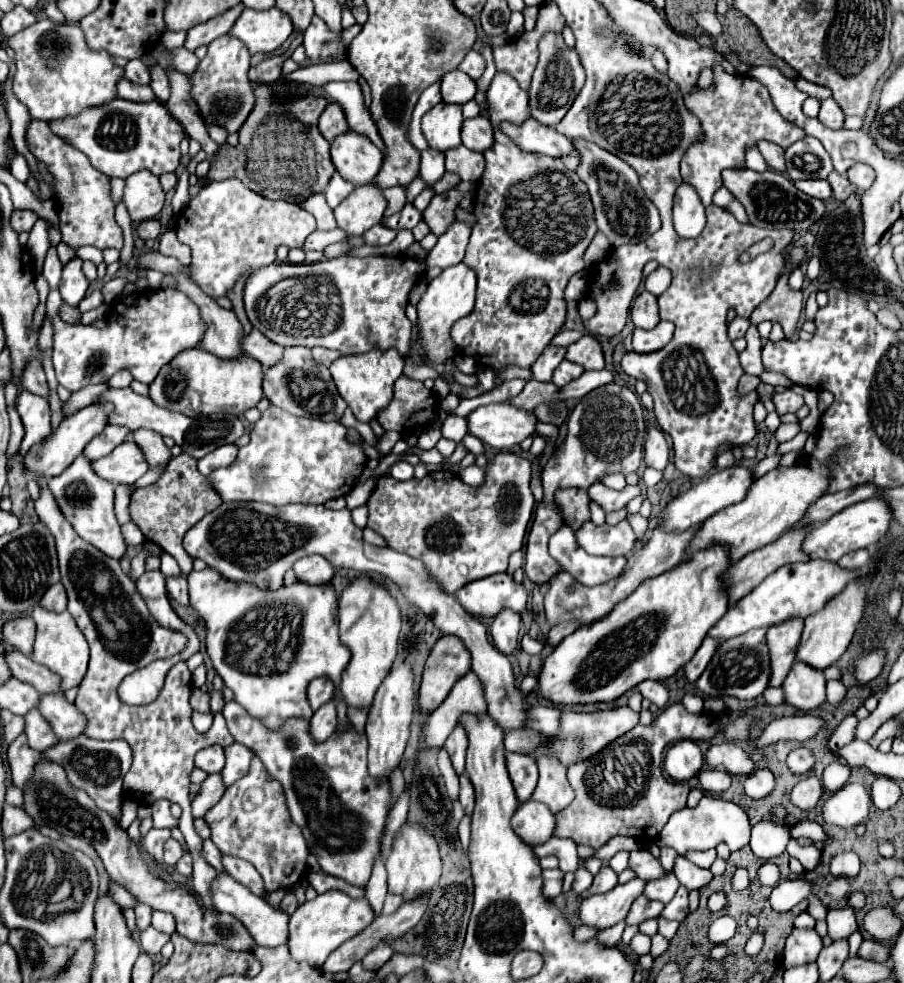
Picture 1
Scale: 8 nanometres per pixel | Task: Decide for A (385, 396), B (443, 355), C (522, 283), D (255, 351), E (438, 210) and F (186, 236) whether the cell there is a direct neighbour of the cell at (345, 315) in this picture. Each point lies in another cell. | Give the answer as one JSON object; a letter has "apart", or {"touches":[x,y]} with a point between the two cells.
{"A":{"touches":[373,348]},"B":{"touches":[452,265]},"C":{"touches":[467,244]},"D":{"touches":[269,338]},"E":{"touches":[448,227]},"F":{"touches":[261,267]}}

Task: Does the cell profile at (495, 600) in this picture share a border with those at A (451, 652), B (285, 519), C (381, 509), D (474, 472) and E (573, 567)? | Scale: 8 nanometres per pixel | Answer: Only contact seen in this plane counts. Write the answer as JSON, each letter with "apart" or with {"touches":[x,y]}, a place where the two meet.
{"A":"apart","B":{"touches":[466,610]},"C":{"touches":[478,579]},"D":"apart","E":"apart"}

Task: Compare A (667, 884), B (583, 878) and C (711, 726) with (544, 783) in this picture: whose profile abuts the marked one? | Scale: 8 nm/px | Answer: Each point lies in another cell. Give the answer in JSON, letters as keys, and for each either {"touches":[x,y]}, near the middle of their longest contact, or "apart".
{"A":"apart","B":"apart","C":{"touches":[572,790]}}

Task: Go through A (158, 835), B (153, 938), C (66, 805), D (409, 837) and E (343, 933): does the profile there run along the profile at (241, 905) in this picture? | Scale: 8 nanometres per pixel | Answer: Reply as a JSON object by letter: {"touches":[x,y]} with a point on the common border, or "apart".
{"A":"apart","B":"apart","C":{"touches":[242,924]},"D":"apart","E":{"touches":[287,929]}}

